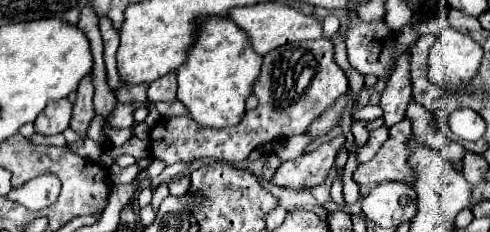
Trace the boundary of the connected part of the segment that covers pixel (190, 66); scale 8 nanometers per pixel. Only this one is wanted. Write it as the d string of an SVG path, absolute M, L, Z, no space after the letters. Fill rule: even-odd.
M210 19L200 29L200 35L196 39L194 49L190 51L188 61L180 65L176 71L178 73L178 99L188 107L190 117L200 125L216 127L216 129L236 125L246 113L244 103L252 95L256 77L260 77L260 67L262 67L262 55L256 55L256 51L252 51L252 43L248 43L248 37L244 35L244 31L240 31L240 27L236 27L236 23Z

